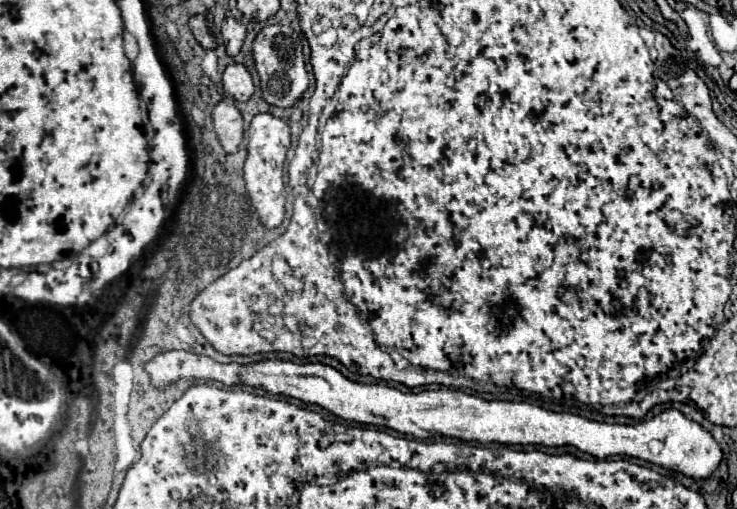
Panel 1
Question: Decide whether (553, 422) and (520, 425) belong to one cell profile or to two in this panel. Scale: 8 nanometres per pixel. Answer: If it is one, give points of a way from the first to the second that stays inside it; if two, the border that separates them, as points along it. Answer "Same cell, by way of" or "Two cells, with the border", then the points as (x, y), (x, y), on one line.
Same cell, by way of (534, 416)

